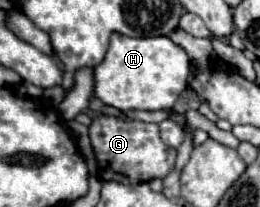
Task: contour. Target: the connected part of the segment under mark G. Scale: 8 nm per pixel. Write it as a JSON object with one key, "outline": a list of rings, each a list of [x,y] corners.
{"outline":[[[96,115],[90,125],[90,139],[102,179],[136,185],[156,177],[164,179],[176,165],[176,149],[162,143],[156,123],[122,121],[108,115]]]}

